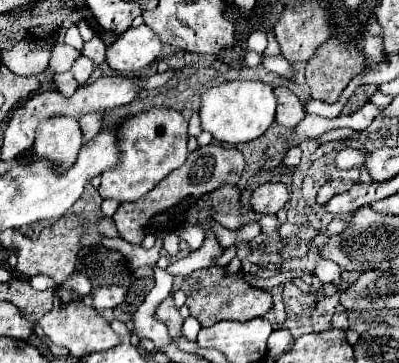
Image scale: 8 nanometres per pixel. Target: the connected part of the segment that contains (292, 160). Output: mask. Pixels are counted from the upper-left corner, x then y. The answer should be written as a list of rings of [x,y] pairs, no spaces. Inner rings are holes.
[[[293,147],[293,149],[289,149],[287,153],[285,153],[285,157],[281,159],[281,167],[287,167],[287,169],[297,169],[297,165],[299,165],[299,161],[301,161],[301,149],[299,147]]]

